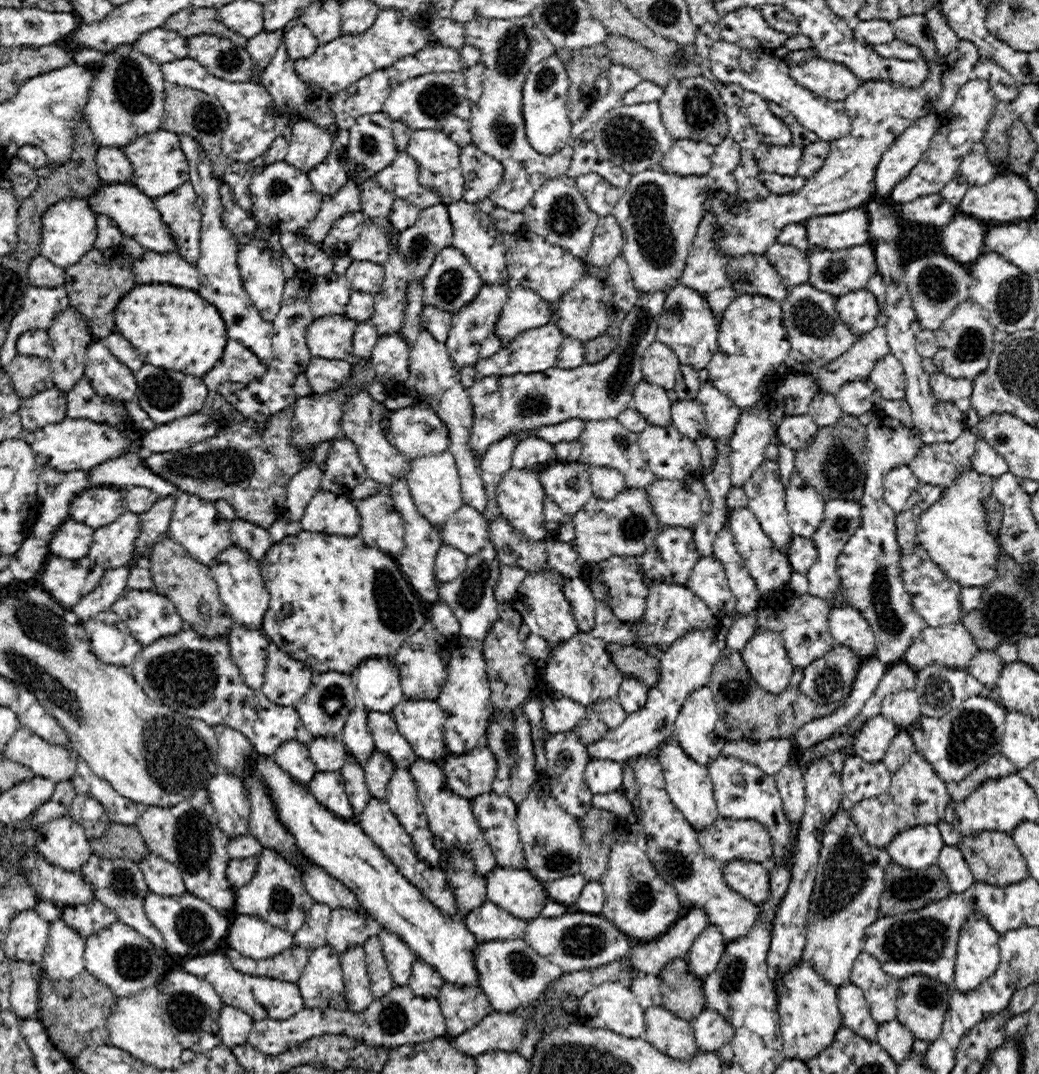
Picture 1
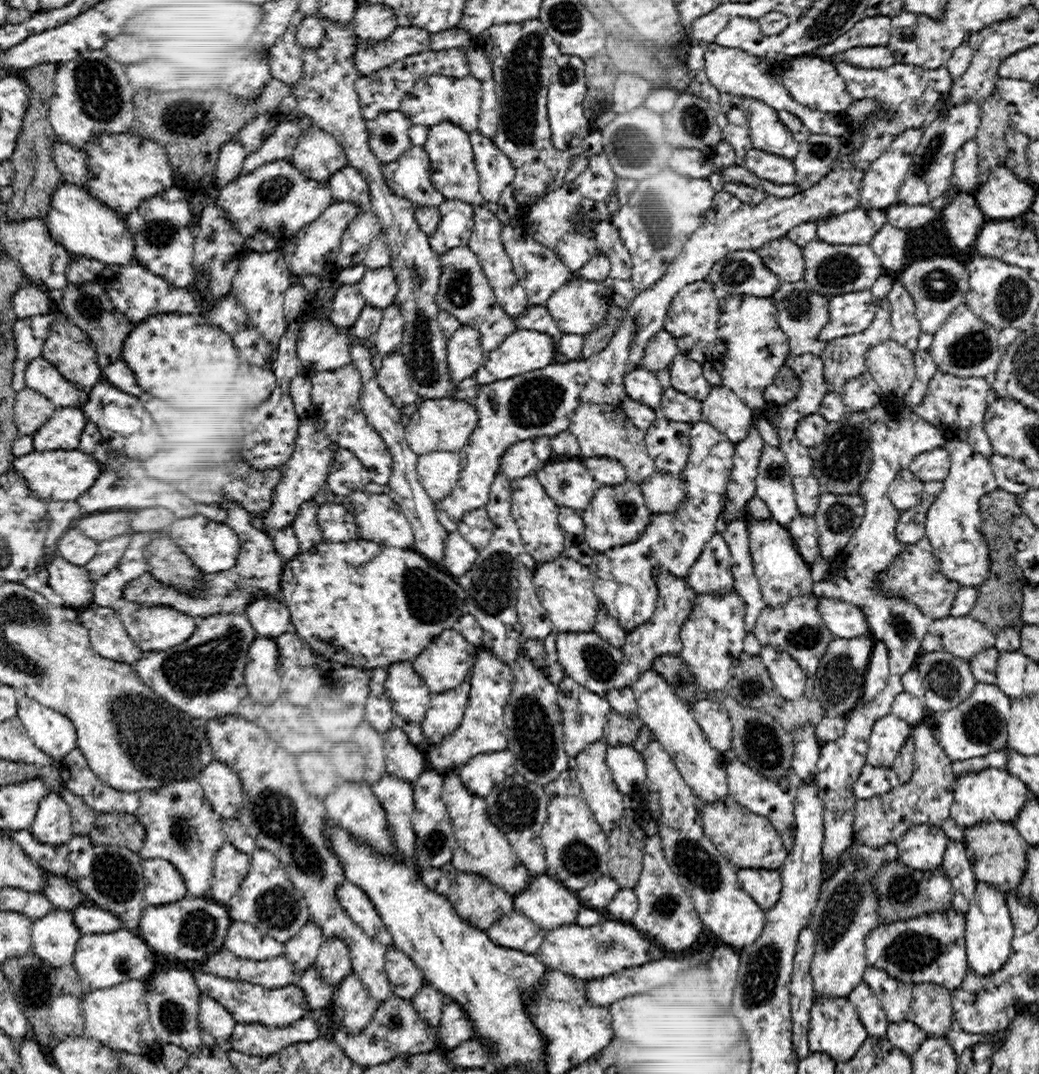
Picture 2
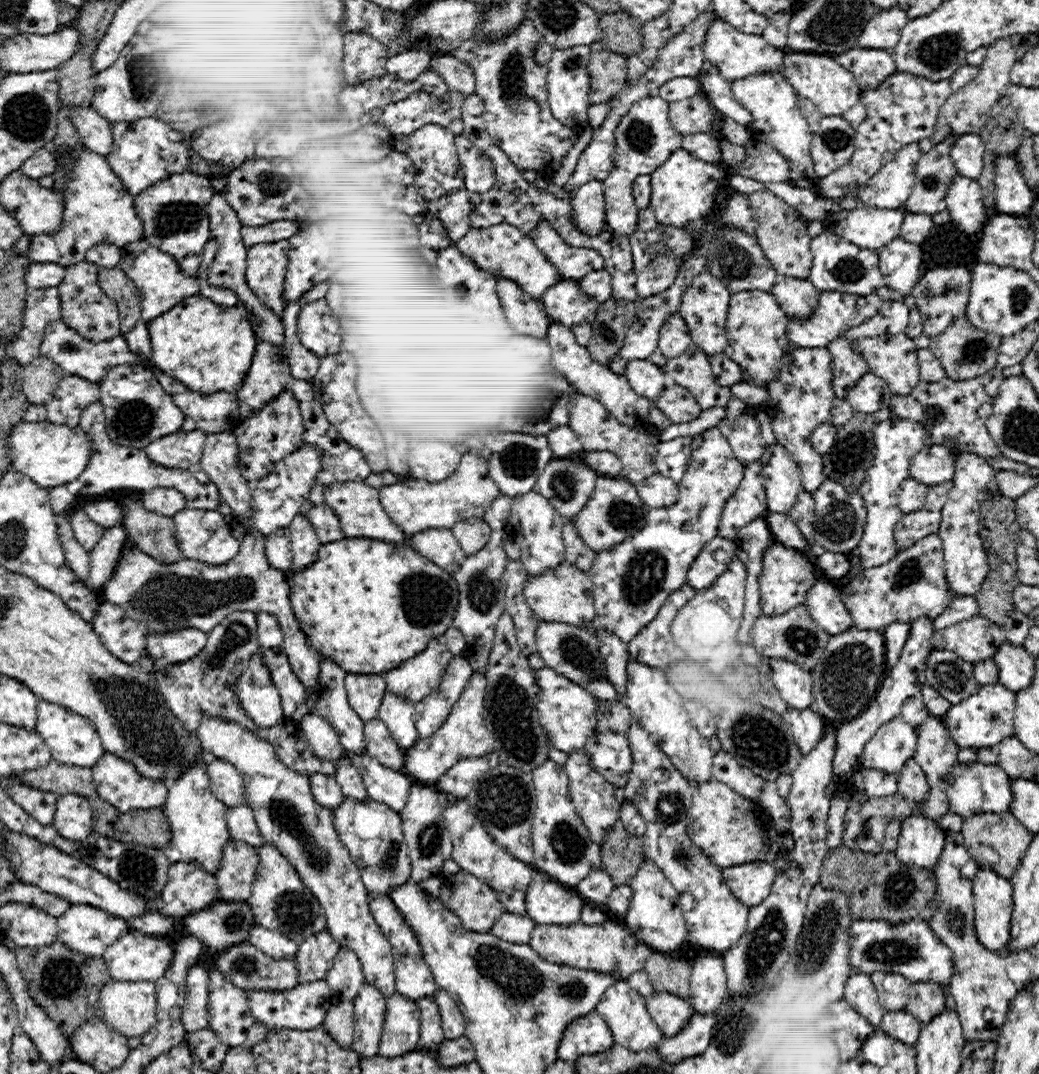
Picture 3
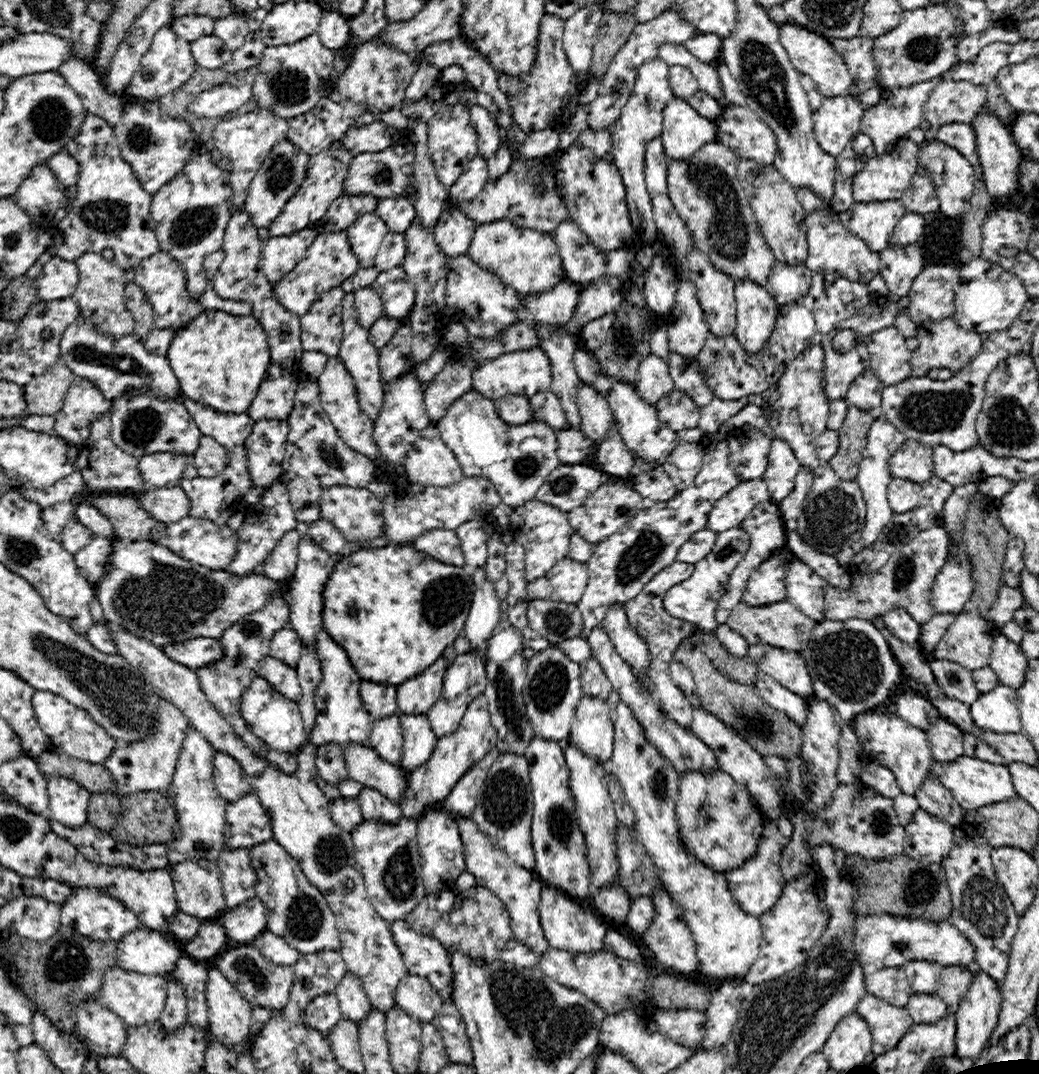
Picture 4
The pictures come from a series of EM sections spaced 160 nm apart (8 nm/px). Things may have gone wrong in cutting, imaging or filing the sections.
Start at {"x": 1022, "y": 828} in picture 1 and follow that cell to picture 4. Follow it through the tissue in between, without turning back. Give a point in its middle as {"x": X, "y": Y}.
{"x": 1031, "y": 786}

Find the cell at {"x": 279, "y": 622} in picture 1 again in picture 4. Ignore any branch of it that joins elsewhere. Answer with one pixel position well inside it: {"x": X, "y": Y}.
{"x": 398, "y": 614}

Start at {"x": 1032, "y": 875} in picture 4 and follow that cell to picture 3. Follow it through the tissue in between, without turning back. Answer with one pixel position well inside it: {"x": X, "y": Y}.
{"x": 992, "y": 893}

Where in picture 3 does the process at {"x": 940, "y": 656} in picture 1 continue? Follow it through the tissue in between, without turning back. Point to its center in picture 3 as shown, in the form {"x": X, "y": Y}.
{"x": 975, "y": 640}

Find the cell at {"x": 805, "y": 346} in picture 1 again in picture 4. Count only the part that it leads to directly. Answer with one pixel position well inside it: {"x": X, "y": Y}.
{"x": 786, "y": 284}

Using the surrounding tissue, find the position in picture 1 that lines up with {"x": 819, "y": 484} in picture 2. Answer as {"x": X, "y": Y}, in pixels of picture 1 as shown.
{"x": 819, "y": 488}

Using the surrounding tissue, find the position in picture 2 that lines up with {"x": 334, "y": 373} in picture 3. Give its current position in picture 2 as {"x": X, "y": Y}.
{"x": 333, "y": 387}

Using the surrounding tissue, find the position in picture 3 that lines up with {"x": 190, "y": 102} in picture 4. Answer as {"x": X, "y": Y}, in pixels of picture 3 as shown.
{"x": 165, "y": 107}

